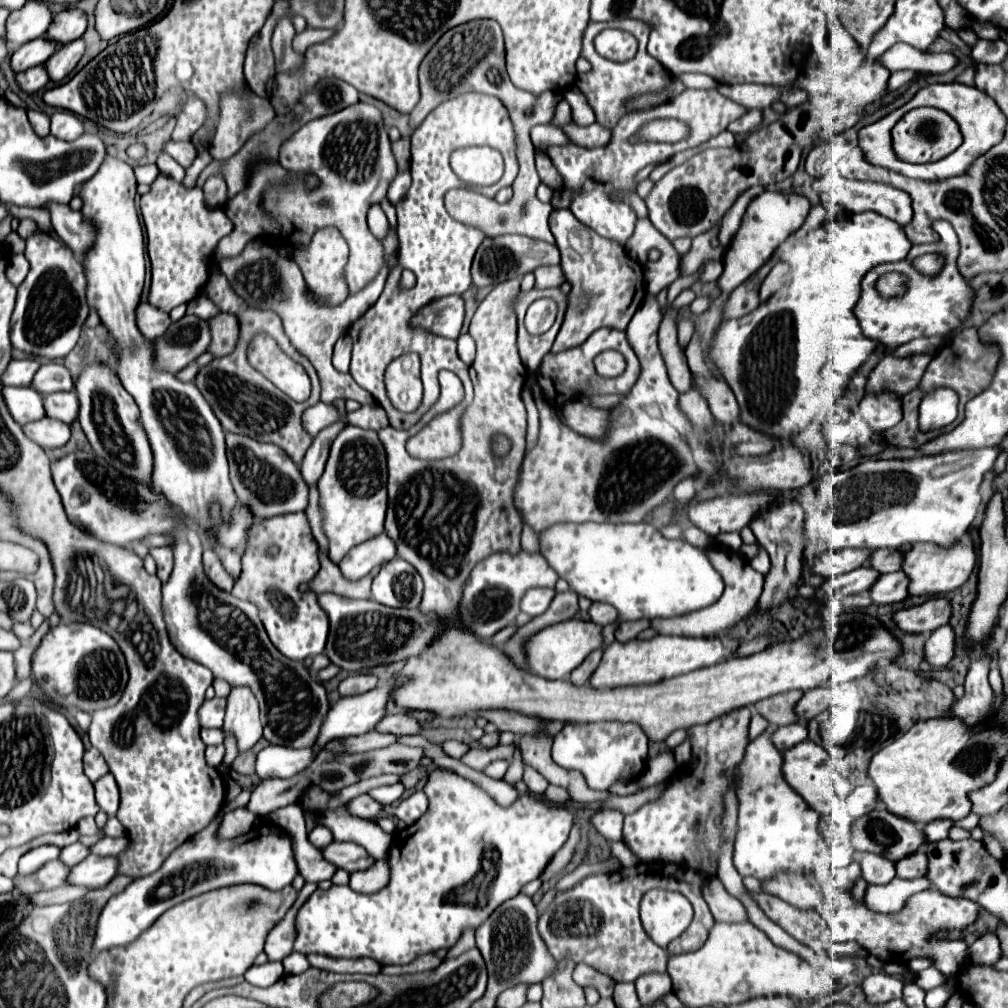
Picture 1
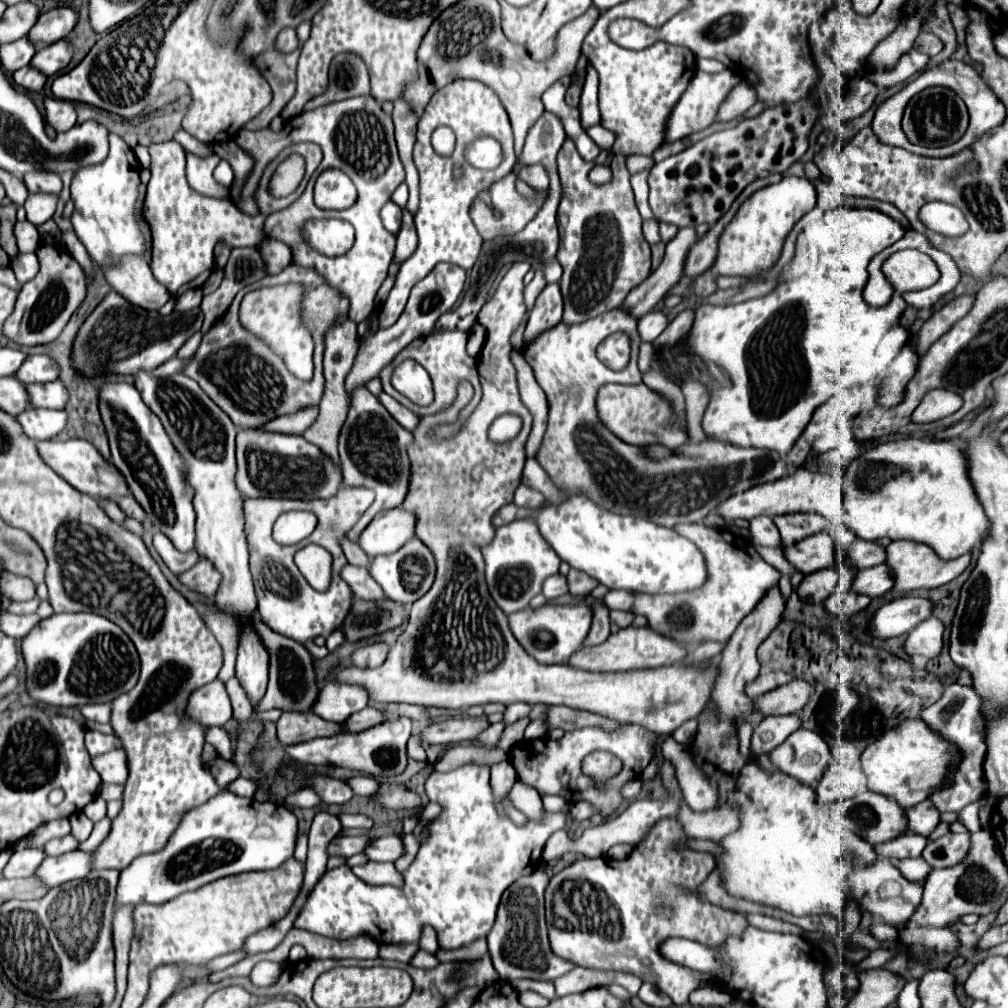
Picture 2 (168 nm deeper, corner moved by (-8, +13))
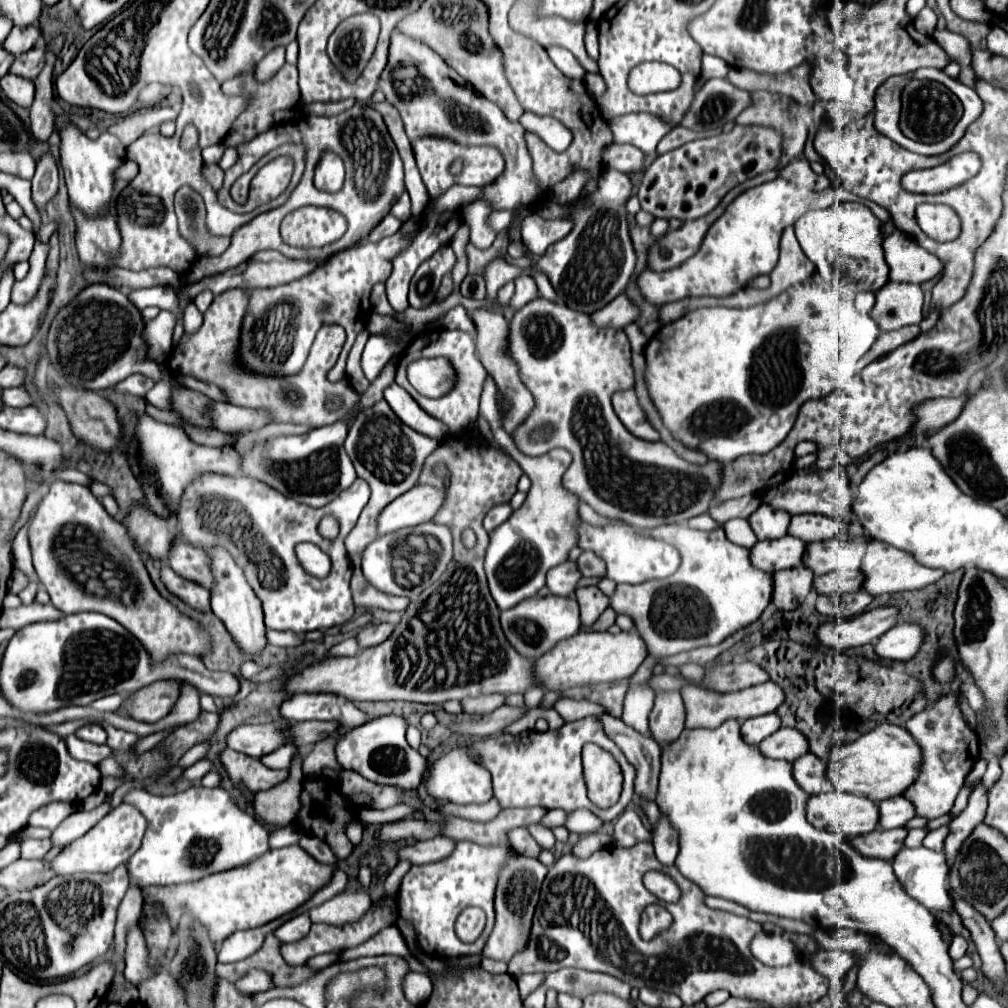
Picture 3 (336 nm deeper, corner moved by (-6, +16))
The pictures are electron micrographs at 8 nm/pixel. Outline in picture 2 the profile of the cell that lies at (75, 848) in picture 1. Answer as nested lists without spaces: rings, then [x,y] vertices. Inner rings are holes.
[[[66,835],[66,837],[60,837],[60,839],[52,839],[44,845],[44,853],[46,855],[62,855],[62,853],[68,853],[68,851],[74,851],[78,845],[78,841],[72,837],[72,835]]]

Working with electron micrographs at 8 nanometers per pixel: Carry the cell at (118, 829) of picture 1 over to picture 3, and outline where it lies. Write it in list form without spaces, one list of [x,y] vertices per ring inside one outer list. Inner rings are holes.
[[[194,786],[168,796],[132,788],[124,796],[124,802],[134,804],[148,820],[140,850],[126,862],[130,884],[140,890],[148,886],[188,884],[208,874],[244,866],[270,850],[268,826],[240,808],[224,788]]]

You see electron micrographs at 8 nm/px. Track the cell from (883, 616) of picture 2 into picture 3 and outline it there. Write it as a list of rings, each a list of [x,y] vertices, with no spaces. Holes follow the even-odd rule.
[[[878,606],[860,616],[848,620],[832,620],[818,628],[818,640],[826,646],[846,650],[864,644],[876,644],[888,628],[894,628],[898,620],[898,608]]]

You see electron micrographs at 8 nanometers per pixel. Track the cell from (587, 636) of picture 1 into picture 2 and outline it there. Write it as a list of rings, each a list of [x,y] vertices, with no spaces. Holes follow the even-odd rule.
[[[542,605],[538,609],[522,609],[508,617],[510,629],[518,643],[538,663],[566,663],[568,657],[582,647],[592,623],[592,611],[586,605]]]

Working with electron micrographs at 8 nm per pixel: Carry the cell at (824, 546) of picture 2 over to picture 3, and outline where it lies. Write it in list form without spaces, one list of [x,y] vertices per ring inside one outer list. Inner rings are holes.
[[[782,536],[776,540],[758,542],[750,550],[750,560],[756,568],[766,570],[766,572],[804,566],[806,542],[798,540],[794,536]]]

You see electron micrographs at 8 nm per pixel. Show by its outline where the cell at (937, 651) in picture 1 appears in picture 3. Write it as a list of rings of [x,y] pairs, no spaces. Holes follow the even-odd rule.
[[[898,622],[894,628],[890,628],[876,644],[876,654],[890,660],[910,660],[918,654],[926,640],[926,630],[918,624],[910,622]]]

